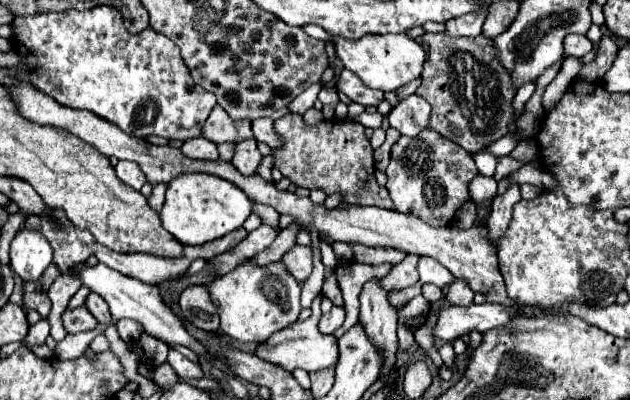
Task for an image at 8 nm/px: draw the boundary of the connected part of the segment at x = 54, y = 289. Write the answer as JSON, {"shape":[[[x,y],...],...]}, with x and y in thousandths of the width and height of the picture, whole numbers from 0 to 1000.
{"shape":[[[94,688],[84,703],[84,713],[78,718],[78,728],[75,728],[75,738],[78,738],[81,758],[84,758],[84,773],[81,773],[78,793],[97,793],[103,768],[106,768],[106,758],[110,758],[110,743],[119,738],[119,728],[125,718],[129,718],[125,698],[113,693],[113,688]]]}

